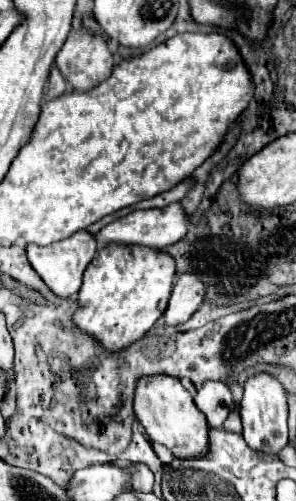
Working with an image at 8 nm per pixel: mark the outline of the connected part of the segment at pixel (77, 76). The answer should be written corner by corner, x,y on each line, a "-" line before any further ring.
85,28
69,32
55,62
75,90
91,90
103,82
113,68
113,56
105,38

